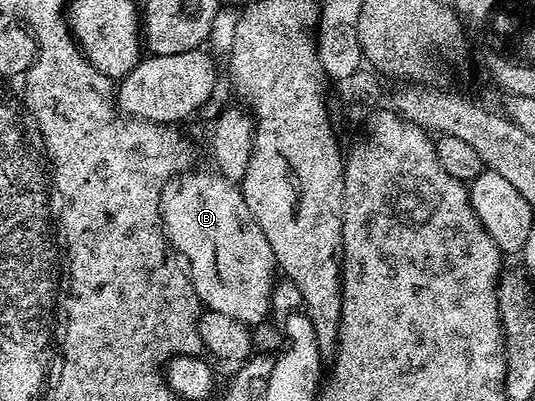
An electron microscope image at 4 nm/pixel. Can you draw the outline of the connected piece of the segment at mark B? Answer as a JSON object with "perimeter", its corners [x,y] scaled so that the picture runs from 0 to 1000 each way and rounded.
{"perimeter":[[[406,426],[363,429],[338,434],[303,476],[299,529],[310,599],[323,618],[327,611],[340,628],[342,646],[355,658],[355,701],[366,736],[391,778],[426,786],[462,815],[484,810],[508,781],[507,731],[516,708],[508,616],[501,616],[501,596],[493,576],[486,576],[486,556],[479,556],[471,526],[464,526],[464,506],[456,506],[452,474],[439,454],[419,446]]]}

